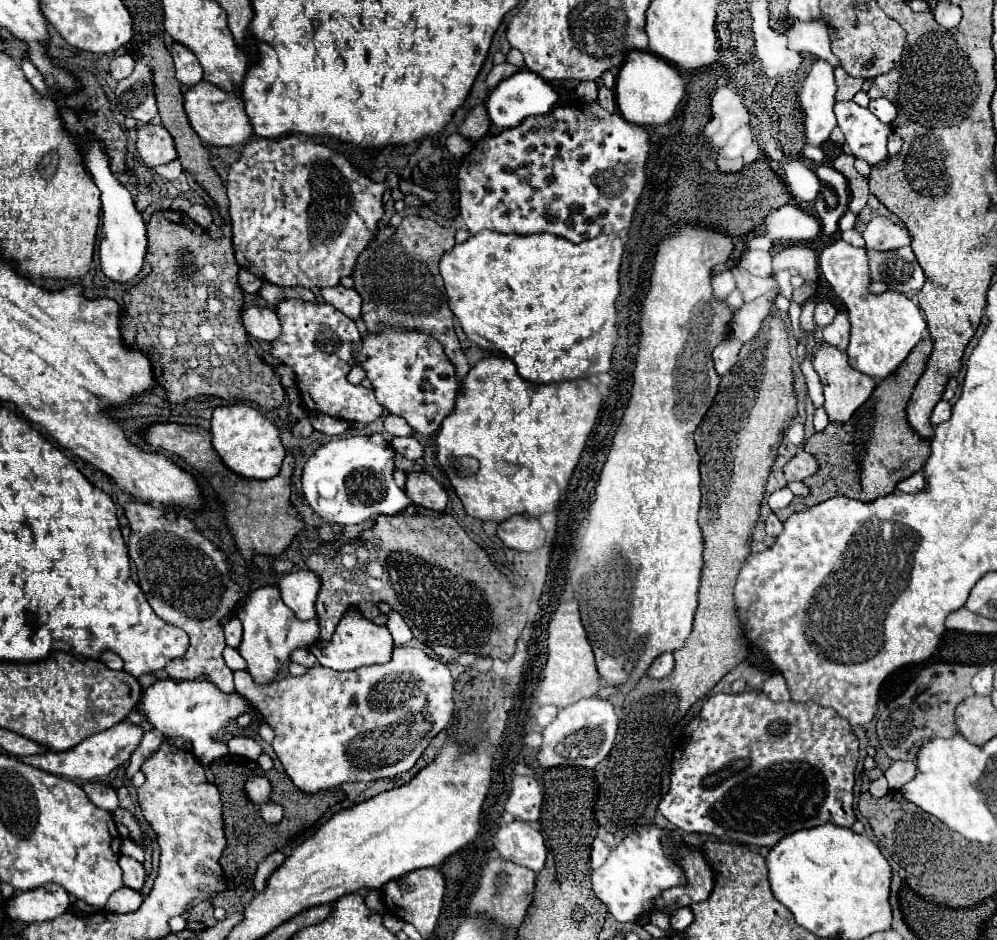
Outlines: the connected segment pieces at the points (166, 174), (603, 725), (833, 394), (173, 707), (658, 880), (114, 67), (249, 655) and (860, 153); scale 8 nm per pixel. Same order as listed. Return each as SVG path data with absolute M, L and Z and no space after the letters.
M173 160L173 162L169 162L169 164L157 166L155 172L157 172L159 176L163 176L165 180L175 180L175 178L179 178L179 174L183 172L183 168L181 168L181 162L179 162L179 160Z
M583 698L563 710L559 710L557 718L543 728L543 744L539 748L537 760L543 768L553 766L581 766L595 768L611 750L616 738L619 719L613 712L613 704L609 700Z
M821 342L817 354L815 354L815 360L813 360L813 366L815 366L815 372L819 374L821 378L821 384L823 384L823 390L825 390L825 410L827 410L827 416L831 422L847 422L853 412L869 400L873 388L875 388L875 380L853 370L847 362L847 352L839 350L839 348L833 348L831 344L825 344Z
M159 680L153 686L143 690L143 698L139 704L141 714L153 724L155 730L163 732L165 738L189 738L195 748L195 758L207 766L213 760L227 754L227 748L223 744L211 744L211 736L225 726L229 726L231 720L239 718L245 712L251 712L251 704L237 692L221 692L215 684L205 682L187 682L187 680Z
M649 826L641 828L633 834L629 834L605 860L601 868L597 868L591 874L593 882L593 892L595 896L609 908L615 920L619 922L633 922L637 916L649 910L651 900L659 896L663 890L671 886L681 886L685 884L683 872L677 866L679 856L665 856L661 848L661 836L671 834L677 842L681 842L681 836L677 832L659 828L659 826Z
M121 54L121 56L115 56L115 58L111 60L111 70L109 70L109 72L111 72L113 80L121 82L123 78L129 78L129 74L133 74L133 68L135 68L133 56Z
M261 586L249 592L237 606L235 614L243 624L243 640L239 646L239 654L247 660L247 670L257 684L273 682L281 664L289 660L295 648L305 648L319 638L317 620L297 620L295 614L283 604L277 586Z
M853 100L836 102L837 125L845 134L845 142L855 158L875 166L887 158L887 136L891 126L879 122L869 108L857 106Z

